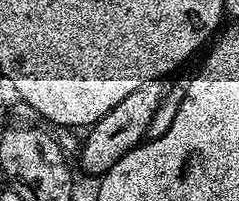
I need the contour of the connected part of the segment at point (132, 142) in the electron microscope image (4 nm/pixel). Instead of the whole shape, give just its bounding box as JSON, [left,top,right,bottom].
[78,79,166,177]

